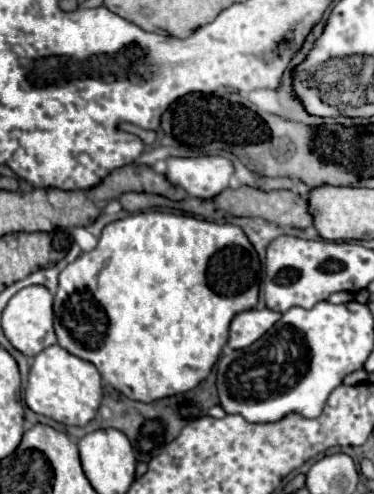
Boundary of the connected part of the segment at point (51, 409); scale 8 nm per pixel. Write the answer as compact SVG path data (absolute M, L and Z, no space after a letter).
M51 345L35 355L35 361L29 369L29 383L25 389L25 403L39 415L51 417L63 425L87 425L101 403L103 385L97 367L89 361L83 361L59 345Z

